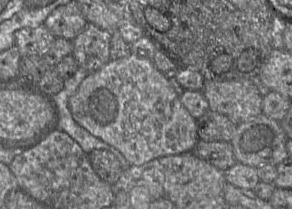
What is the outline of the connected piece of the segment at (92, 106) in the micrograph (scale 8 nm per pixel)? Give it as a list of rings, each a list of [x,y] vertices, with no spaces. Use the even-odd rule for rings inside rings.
[[[146,51],[109,60],[100,69],[89,73],[77,91],[69,98],[68,105],[75,122],[93,136],[119,150],[127,162],[140,166],[153,159],[191,151],[198,143],[197,122],[180,101],[179,93],[170,80],[156,69]]]

